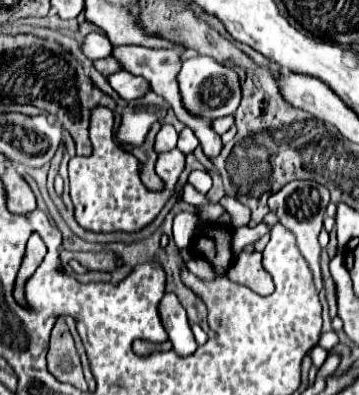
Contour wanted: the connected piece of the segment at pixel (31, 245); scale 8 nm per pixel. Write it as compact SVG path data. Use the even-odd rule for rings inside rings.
M34 232L28 240L28 246L26 246L26 254L24 254L24 260L22 260L22 266L20 266L20 272L18 272L18 282L16 282L16 300L20 304L24 304L24 282L28 276L34 274L36 266L42 262L44 254L47 253L46 244L42 242L42 238Z

